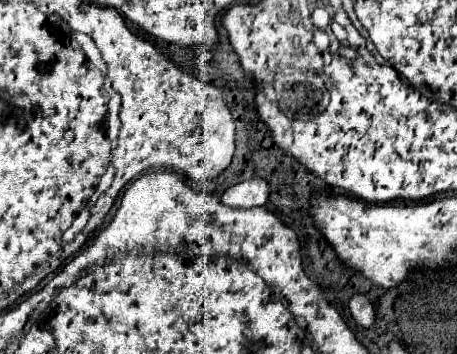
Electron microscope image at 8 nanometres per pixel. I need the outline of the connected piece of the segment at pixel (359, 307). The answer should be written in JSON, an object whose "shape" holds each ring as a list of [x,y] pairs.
{"shape":[[[364,294],[352,296],[352,300],[350,300],[350,312],[352,312],[352,316],[354,316],[358,326],[370,328],[374,324],[374,308],[372,308],[372,304],[368,302],[368,298]]]}

